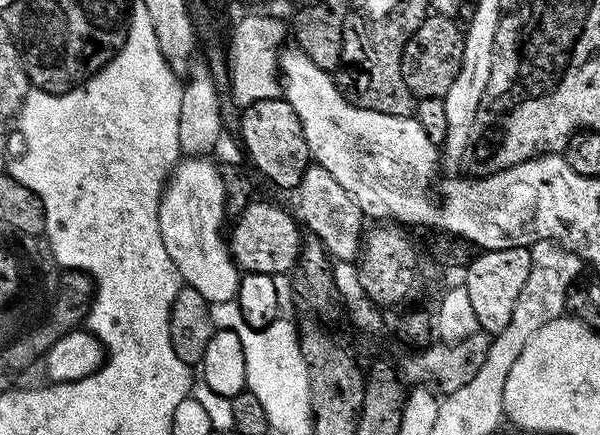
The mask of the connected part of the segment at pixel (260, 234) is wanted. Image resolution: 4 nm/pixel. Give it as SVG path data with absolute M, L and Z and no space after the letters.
M261 198L255 199L237 216L233 221L234 229L230 232L228 247L235 264L243 273L255 272L278 278L281 272L299 263L304 232L299 221L291 213L290 216L280 205L269 204Z

